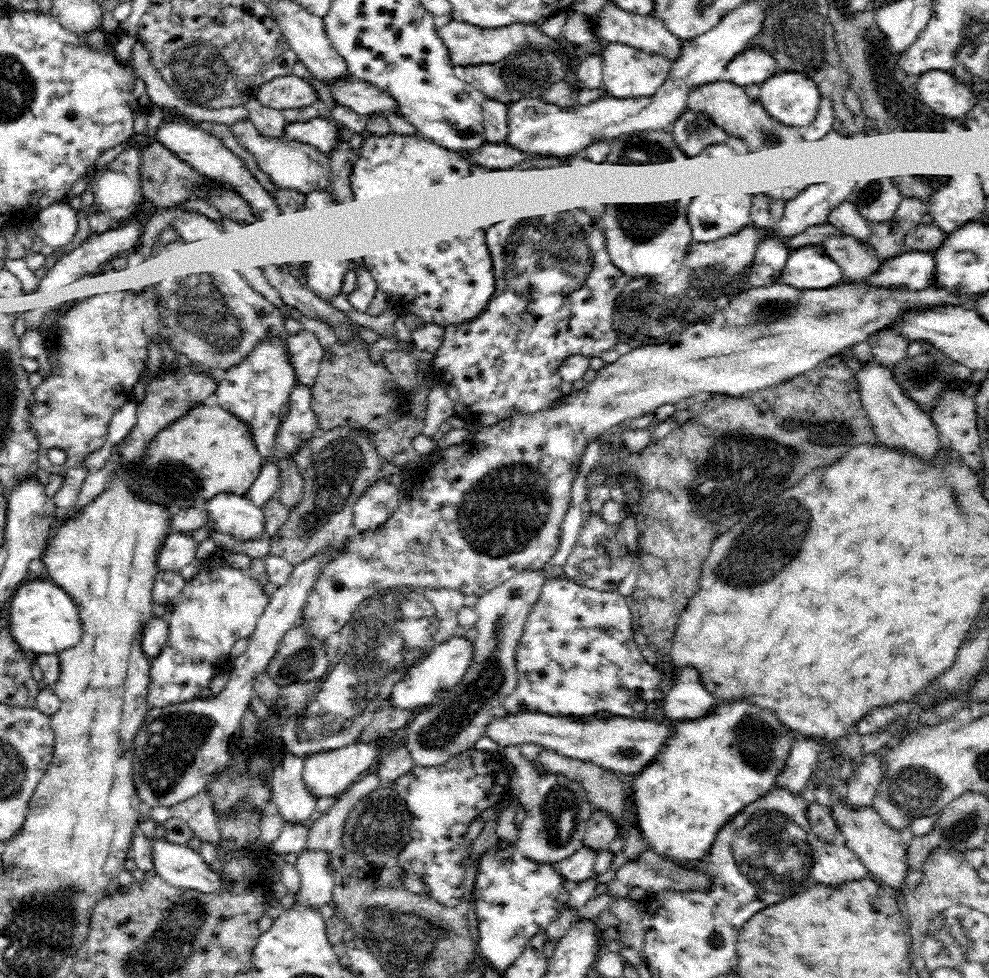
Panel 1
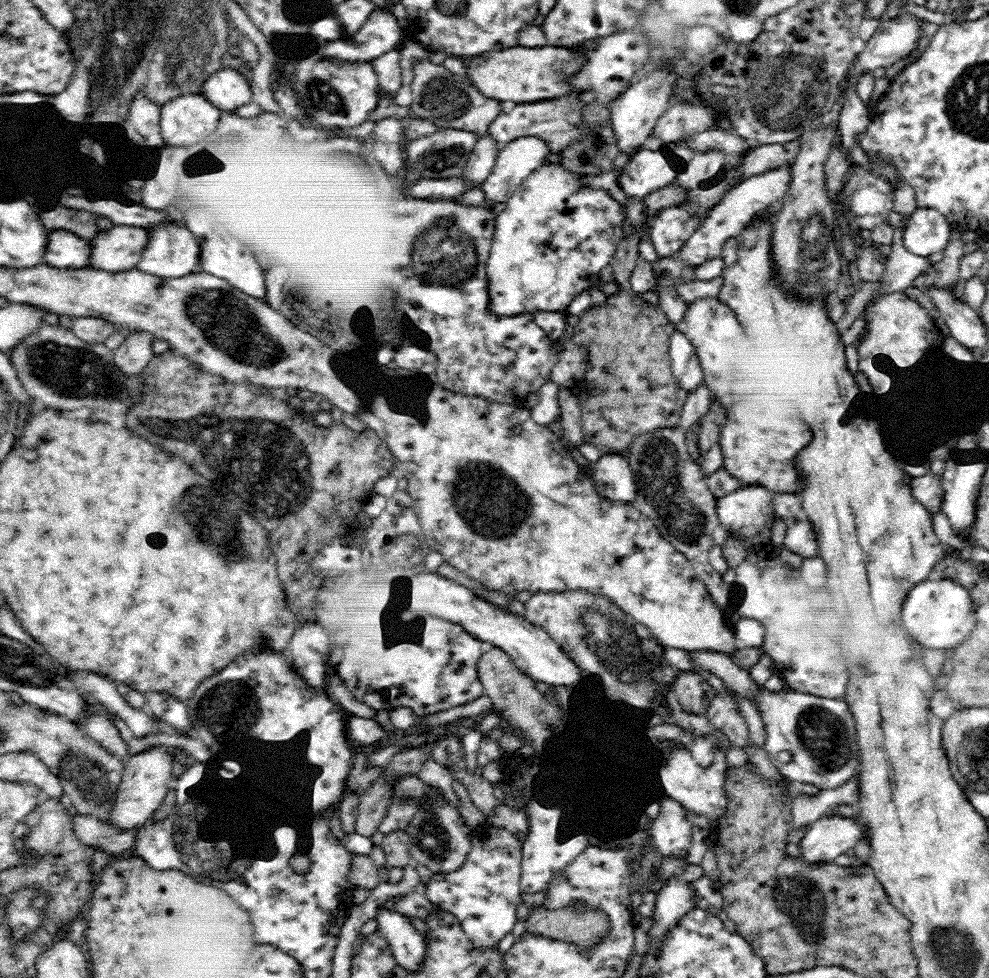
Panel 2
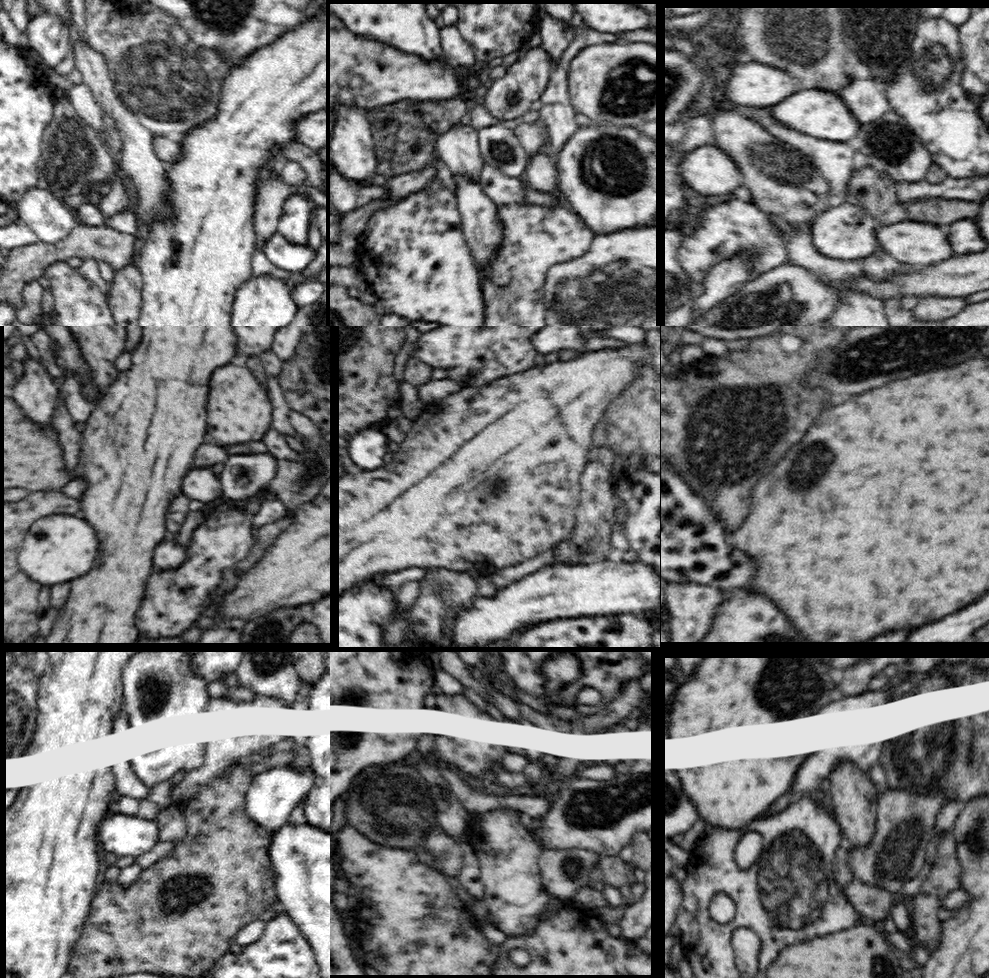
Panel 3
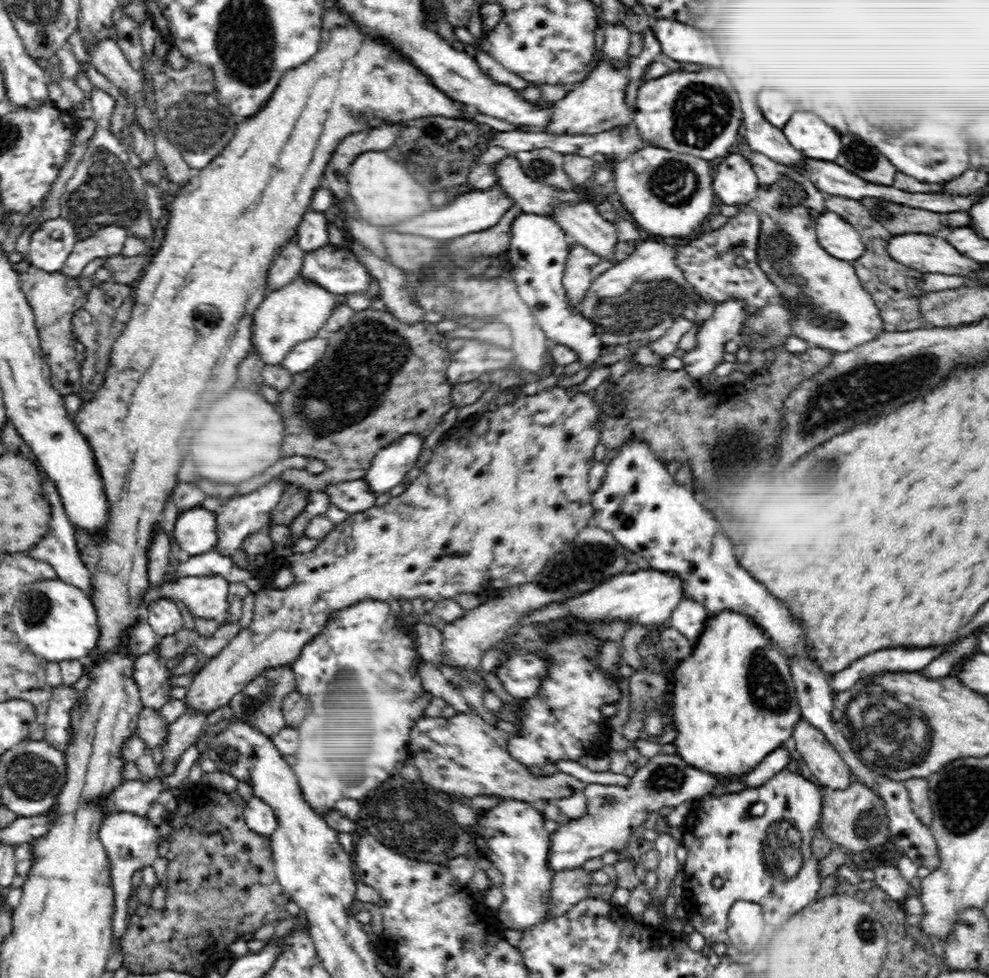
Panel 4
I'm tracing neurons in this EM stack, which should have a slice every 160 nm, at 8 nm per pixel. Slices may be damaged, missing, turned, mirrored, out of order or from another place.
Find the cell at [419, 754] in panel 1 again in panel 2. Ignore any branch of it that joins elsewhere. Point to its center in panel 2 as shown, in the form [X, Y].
[512, 693]

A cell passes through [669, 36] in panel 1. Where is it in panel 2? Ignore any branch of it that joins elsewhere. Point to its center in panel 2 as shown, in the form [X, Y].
[380, 33]

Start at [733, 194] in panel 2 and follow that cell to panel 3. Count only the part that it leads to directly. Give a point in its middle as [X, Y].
[285, 256]

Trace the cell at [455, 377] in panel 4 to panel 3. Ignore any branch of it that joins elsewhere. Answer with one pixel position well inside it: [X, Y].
[537, 239]

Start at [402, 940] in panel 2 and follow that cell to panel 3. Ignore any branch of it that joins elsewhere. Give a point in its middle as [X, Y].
[641, 915]

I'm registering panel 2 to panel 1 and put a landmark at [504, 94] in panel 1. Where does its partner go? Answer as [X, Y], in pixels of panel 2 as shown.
[480, 120]

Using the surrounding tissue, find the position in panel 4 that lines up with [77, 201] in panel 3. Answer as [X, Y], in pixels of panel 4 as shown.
[89, 227]

